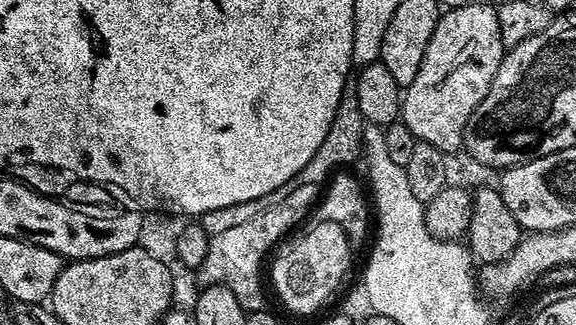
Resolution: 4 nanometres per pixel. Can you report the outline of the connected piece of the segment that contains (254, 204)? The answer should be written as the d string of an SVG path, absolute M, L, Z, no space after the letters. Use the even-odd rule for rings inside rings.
M350 77L345 83L345 90L341 95L341 101L338 103L337 115L333 117L333 123L330 124L328 135L325 135L325 140L321 143L321 147L310 159L309 163L305 163L301 167L301 171L297 175L289 179L287 183L283 183L281 187L277 187L275 191L271 191L268 195L263 195L258 199L251 199L246 203L237 203L228 207L221 207L214 211L205 212L199 218L199 224L202 229L211 237L216 237L222 232L229 231L230 228L237 227L238 224L247 223L256 215L261 215L261 211L267 211L271 207L275 207L282 200L289 197L290 192L297 191L300 187L305 187L306 184L314 184L322 186L338 169L349 167L351 163L362 156L363 147L363 129L366 122L361 115L360 107L357 102L356 81Z

